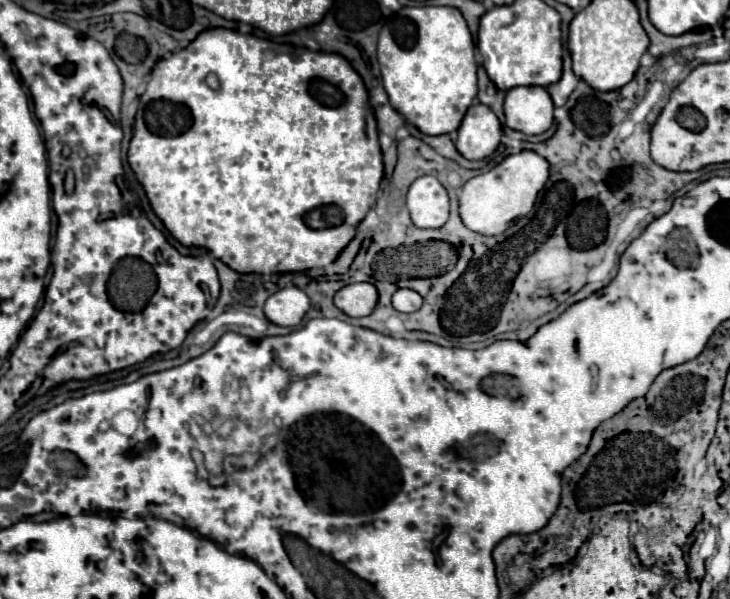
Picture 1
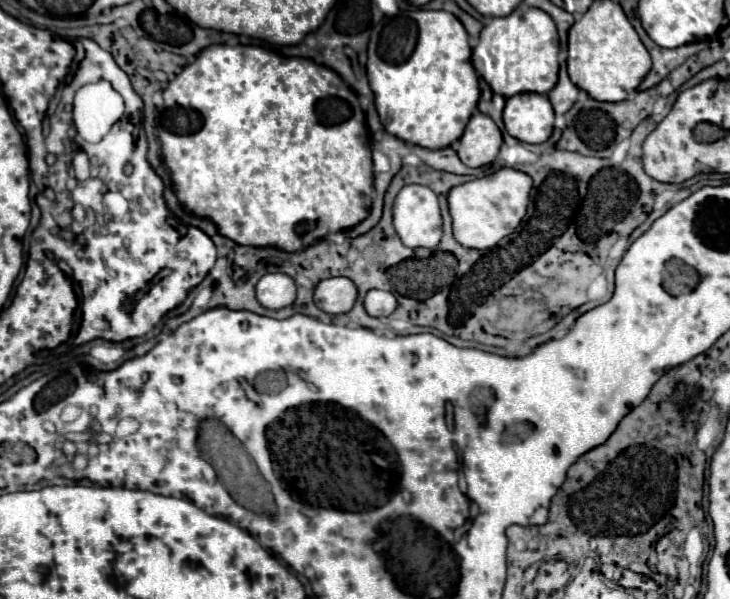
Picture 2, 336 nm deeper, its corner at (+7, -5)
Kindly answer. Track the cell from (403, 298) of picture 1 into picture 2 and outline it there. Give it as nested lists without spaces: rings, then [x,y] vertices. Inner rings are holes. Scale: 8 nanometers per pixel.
[[[369,291],[365,297],[365,309],[371,317],[389,317],[397,309],[397,299],[391,291]]]

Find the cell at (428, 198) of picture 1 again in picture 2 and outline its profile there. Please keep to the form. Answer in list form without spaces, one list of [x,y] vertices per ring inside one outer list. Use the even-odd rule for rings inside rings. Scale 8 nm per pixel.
[[[405,185],[395,197],[393,225],[407,247],[435,247],[441,239],[441,211],[429,187]]]

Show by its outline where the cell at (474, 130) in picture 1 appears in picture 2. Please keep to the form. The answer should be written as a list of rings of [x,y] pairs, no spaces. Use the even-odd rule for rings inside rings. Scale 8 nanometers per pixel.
[[[477,111],[469,119],[463,137],[455,145],[455,151],[467,167],[483,167],[493,163],[501,143],[503,139],[499,127],[491,117]]]

